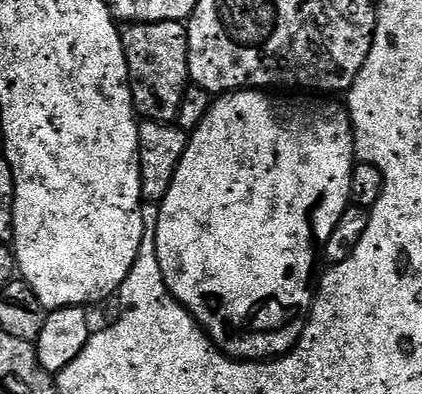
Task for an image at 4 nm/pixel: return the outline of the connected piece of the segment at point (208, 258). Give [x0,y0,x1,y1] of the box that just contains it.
[156,88,356,362]

